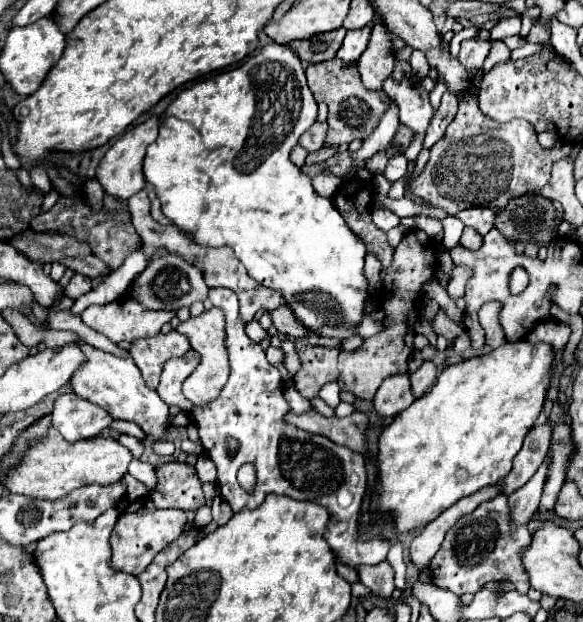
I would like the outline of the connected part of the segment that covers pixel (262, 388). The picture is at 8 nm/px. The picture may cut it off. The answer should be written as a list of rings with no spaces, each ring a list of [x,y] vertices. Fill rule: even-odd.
[[[212,288],[209,289],[208,298],[213,306],[222,308],[226,318],[226,347],[231,368],[226,386],[214,402],[204,406],[190,404],[182,394],[182,382],[198,366],[200,356],[198,352],[188,350],[184,356],[166,362],[156,390],[168,406],[178,406],[192,416],[200,430],[202,446],[218,468],[220,496],[224,496],[234,512],[246,506],[256,508],[262,504],[266,494],[272,492],[294,500],[318,502],[330,512],[326,540],[338,554],[338,562],[358,566],[386,560],[390,550],[388,540],[380,536],[374,536],[372,540],[360,540],[358,522],[362,516],[362,500],[368,486],[364,456],[334,444],[326,436],[310,434],[294,428],[292,424],[286,424],[284,416],[288,414],[288,402],[280,390],[280,372],[268,364],[262,346],[246,336],[236,294],[228,288]],[[246,462],[254,464],[256,468],[256,484],[250,492],[246,492],[236,480],[238,468]]]

